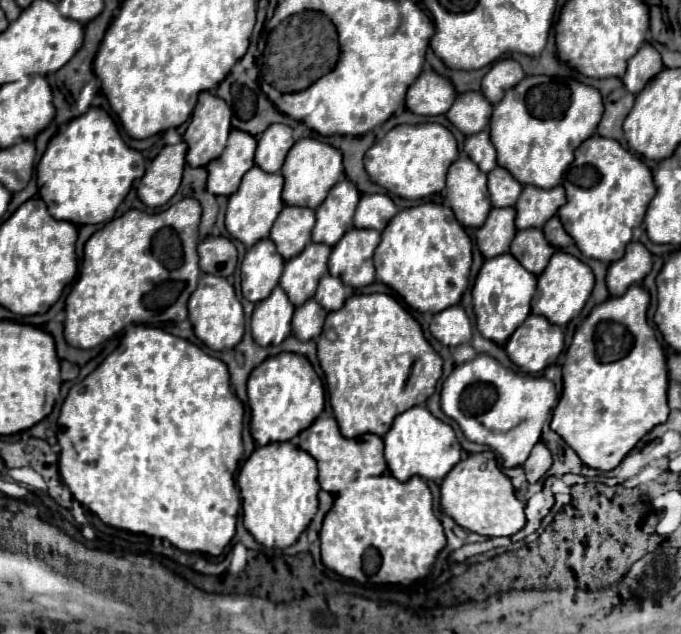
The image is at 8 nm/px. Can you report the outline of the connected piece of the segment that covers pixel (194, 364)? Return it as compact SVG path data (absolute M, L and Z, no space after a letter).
M138 325L124 334L118 350L114 350L82 382L70 388L58 418L58 444L62 448L58 470L64 484L70 488L72 496L90 512L94 512L106 526L132 532L132 534L144 534L144 536L166 540L182 552L202 552L210 556L220 556L236 532L236 514L239 514L240 510L240 496L236 492L234 472L238 470L238 462L244 452L242 420L244 420L244 404L238 400L238 396L230 388L230 376L224 362L208 356L204 350L200 350L198 346L194 346L192 342L184 338L172 336L158 327Z

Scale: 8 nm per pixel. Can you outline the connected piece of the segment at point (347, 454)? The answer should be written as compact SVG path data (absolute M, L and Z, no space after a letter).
M318 418L310 428L298 434L298 446L308 452L318 462L318 484L322 490L330 494L342 492L354 478L360 474L364 476L382 476L389 474L386 460L384 460L384 442L380 436L364 434L360 438L344 438L338 430L334 418Z

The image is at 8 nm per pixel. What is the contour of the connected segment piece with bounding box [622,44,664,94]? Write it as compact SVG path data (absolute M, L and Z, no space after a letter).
M644 44L630 60L628 60L628 70L622 78L624 86L628 92L638 94L660 70L664 68L662 58L656 48L650 44Z

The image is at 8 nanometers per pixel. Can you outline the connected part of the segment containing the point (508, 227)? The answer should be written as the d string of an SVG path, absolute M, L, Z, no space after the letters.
M492 208L484 226L476 232L476 244L484 258L494 258L508 252L514 234L514 208Z

